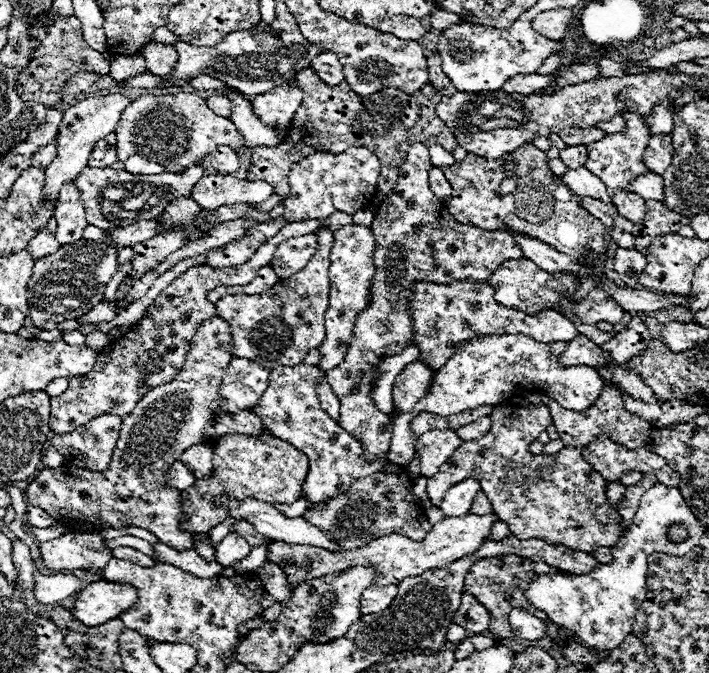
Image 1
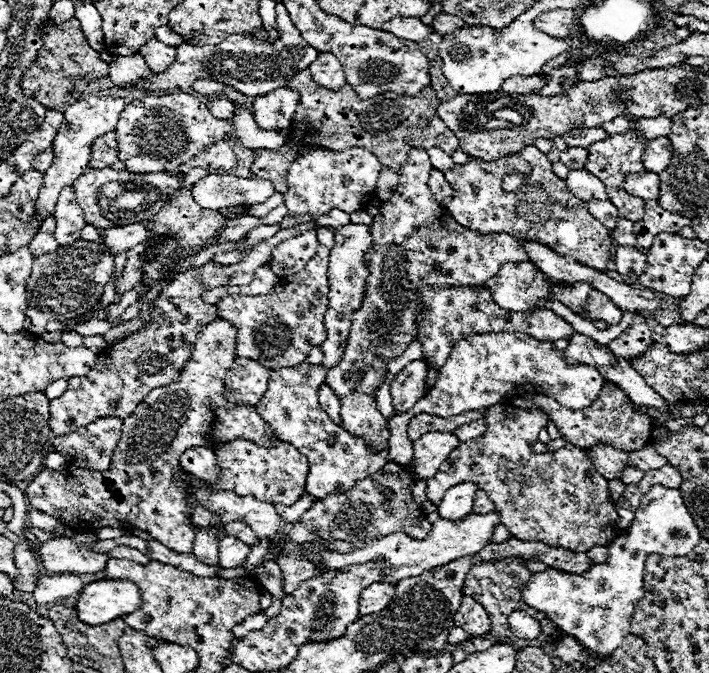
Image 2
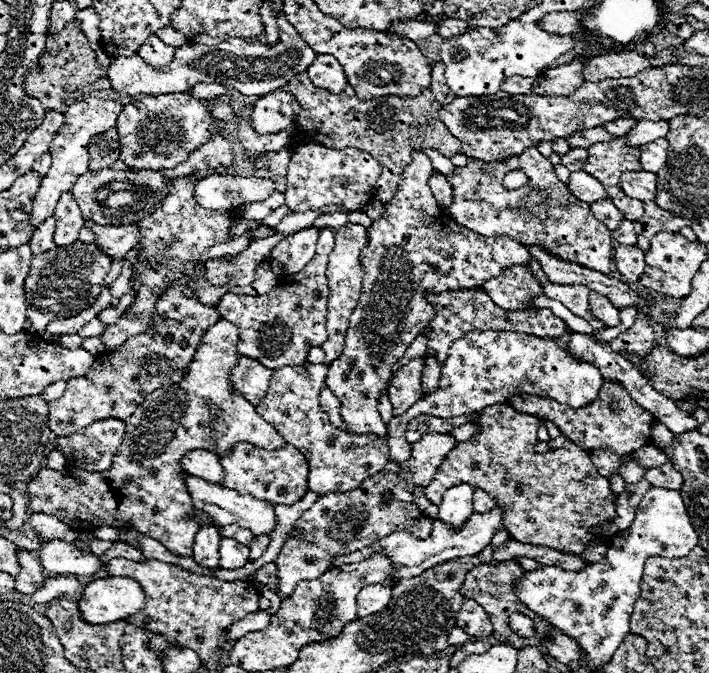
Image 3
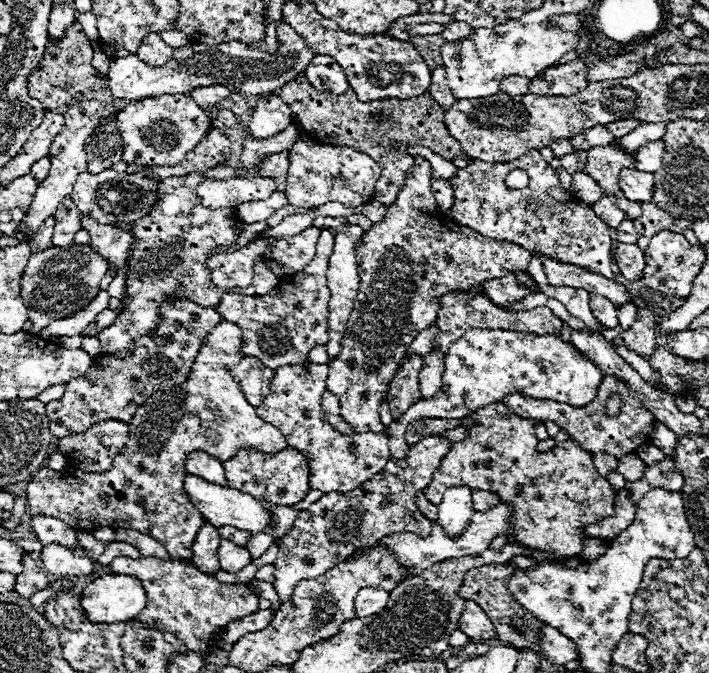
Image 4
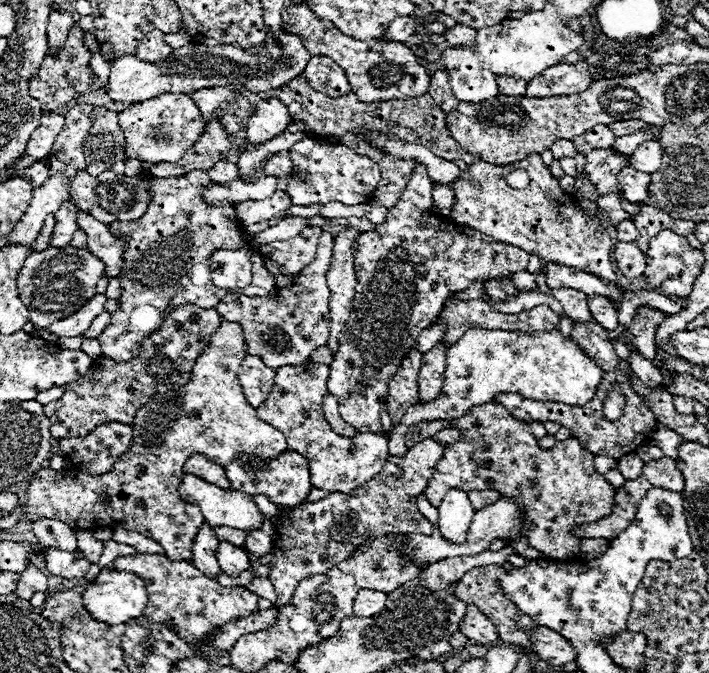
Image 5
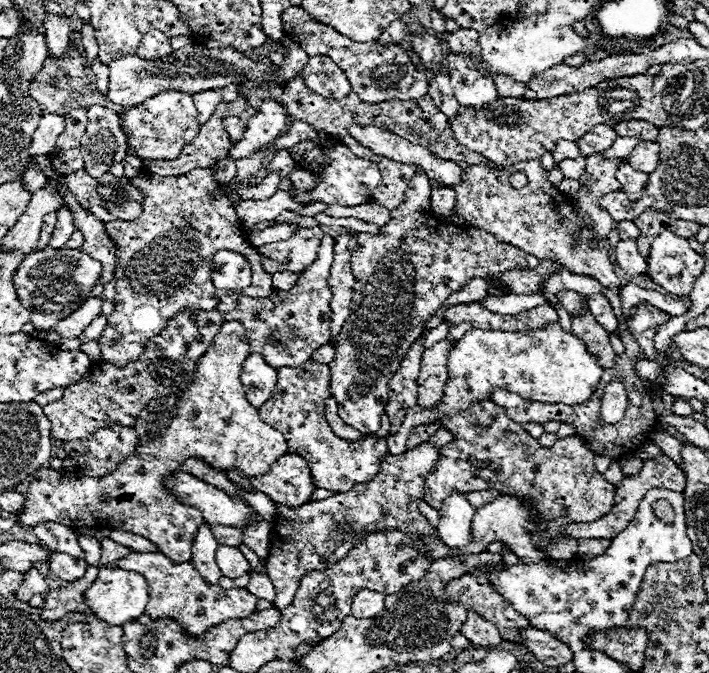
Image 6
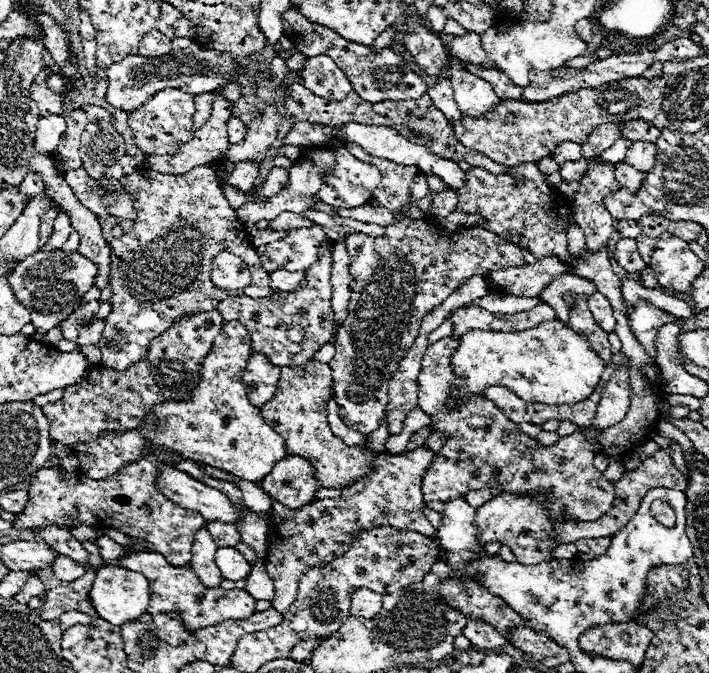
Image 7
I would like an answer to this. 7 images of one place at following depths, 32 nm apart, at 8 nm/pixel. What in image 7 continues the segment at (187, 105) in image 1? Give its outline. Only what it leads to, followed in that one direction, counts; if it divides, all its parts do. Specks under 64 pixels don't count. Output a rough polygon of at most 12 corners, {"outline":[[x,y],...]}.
{"outline":[[168,88],[128,114],[146,156],[194,138],[194,96]]}

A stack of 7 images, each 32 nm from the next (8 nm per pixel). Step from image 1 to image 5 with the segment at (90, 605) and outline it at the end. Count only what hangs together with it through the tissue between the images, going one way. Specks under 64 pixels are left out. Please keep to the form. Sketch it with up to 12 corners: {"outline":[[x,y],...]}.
{"outline":[[102,570],[82,602],[94,620],[120,624],[144,612],[136,574]]}

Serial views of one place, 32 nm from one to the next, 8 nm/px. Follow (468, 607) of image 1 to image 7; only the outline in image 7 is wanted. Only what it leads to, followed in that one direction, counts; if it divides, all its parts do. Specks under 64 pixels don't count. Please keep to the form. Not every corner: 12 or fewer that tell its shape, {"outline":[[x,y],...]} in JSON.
{"outline":[[468,618],[462,634],[472,646],[496,650],[506,644],[494,626]]}

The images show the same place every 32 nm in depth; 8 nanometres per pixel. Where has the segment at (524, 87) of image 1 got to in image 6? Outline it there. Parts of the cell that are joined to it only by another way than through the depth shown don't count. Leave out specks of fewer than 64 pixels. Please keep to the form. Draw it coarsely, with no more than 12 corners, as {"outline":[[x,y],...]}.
{"outline":[[494,74],[498,96],[522,98],[526,90],[512,76]]}

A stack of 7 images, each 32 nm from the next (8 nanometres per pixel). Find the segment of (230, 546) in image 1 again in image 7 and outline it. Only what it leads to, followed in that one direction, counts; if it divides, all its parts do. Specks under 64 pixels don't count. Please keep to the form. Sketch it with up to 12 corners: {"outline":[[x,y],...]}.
{"outline":[[230,546],[216,550],[216,564],[228,580],[250,572],[248,560]]}

